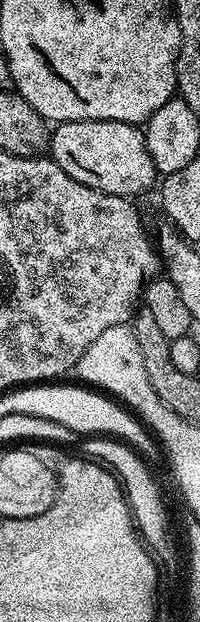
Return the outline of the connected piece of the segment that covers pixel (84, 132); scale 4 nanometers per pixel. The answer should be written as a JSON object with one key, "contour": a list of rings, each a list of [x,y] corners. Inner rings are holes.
{"contour":[[[61,121],[50,133],[50,157],[51,160],[58,163],[58,167],[62,167],[62,171],[66,171],[66,175],[70,175],[70,179],[78,179],[78,183],[86,183],[86,187],[94,187],[98,191],[109,193],[110,195],[136,199],[139,193],[146,192],[152,184],[153,188],[158,181],[158,174],[154,167],[154,159],[150,159],[150,151],[146,151],[144,130],[141,126],[131,125],[130,123],[122,123],[121,121]]]}

